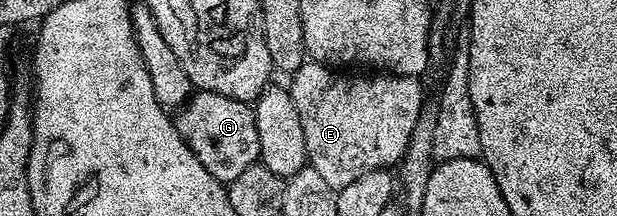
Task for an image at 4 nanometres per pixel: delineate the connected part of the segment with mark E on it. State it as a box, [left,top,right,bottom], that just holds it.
[287,60,426,190]

